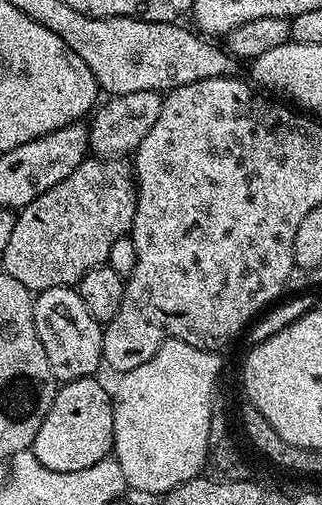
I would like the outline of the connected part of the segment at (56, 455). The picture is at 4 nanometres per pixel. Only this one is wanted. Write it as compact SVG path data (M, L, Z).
M95 376L83 377L65 381L57 388L54 403L50 403L50 411L46 411L46 419L42 419L42 427L38 427L38 435L30 450L38 459L38 463L42 463L42 467L50 467L50 471L83 471L85 467L94 467L94 463L105 460L113 452L114 397L109 390L108 393L104 390L102 382L96 380Z

